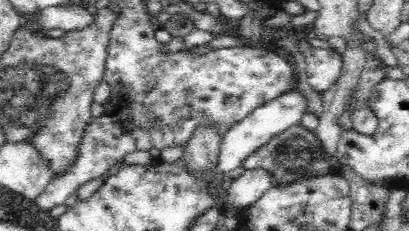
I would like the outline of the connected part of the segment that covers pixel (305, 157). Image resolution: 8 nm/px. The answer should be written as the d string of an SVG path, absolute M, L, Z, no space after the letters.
M291 124L289 128L285 128L283 132L277 133L268 144L261 146L257 152L253 152L253 155L249 156L247 160L244 160L242 164L244 170L251 170L257 168L257 170L267 171L271 184L273 187L284 187L285 185L296 183L299 179L308 179L309 177L320 177L320 176L341 176L342 164L337 158L337 152L327 156L323 152L323 144L317 138L316 131L309 131L300 124Z

